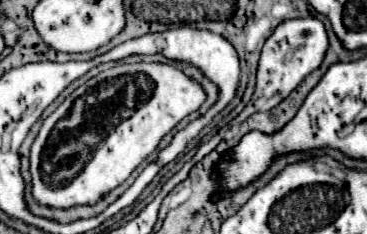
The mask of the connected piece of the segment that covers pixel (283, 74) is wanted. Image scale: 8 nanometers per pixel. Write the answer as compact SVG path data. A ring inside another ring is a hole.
M305 17L305 19L283 21L263 45L259 69L257 69L257 89L253 93L251 103L243 109L243 113L235 121L243 123L253 113L271 111L275 105L279 105L283 99L287 99L289 93L295 91L299 87L299 83L321 65L327 49L329 49L327 29L319 19Z

